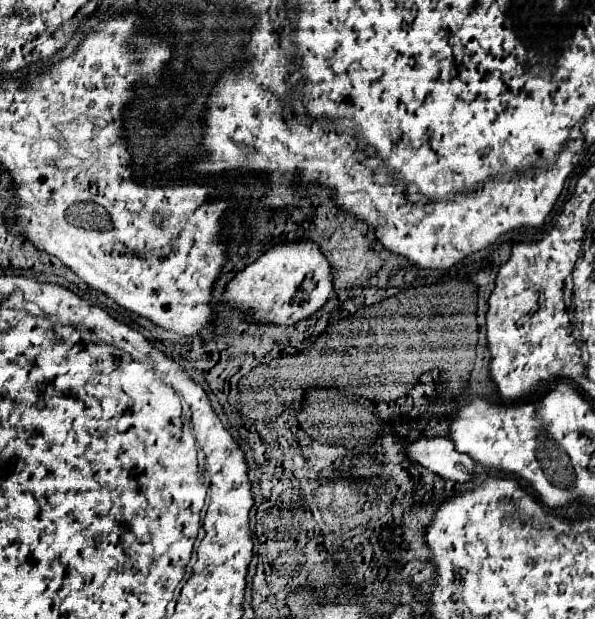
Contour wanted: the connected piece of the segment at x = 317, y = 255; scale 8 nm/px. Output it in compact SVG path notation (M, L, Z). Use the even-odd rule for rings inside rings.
M293 241L269 249L245 267L225 291L229 305L245 311L259 325L295 325L319 311L333 291L331 269L313 241Z

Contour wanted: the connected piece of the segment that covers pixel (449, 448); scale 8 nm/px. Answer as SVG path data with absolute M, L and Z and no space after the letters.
M419 437L405 443L403 453L421 467L453 481L469 481L475 469L475 461L465 453L457 453L447 437Z

